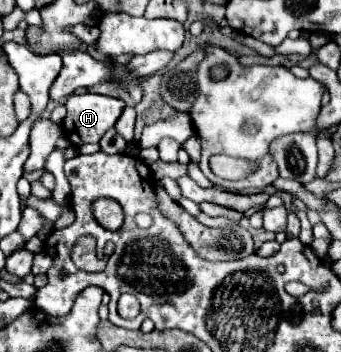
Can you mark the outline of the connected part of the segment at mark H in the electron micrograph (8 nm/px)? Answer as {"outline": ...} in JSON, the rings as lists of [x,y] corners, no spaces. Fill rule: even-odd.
{"outline":[[[71,94],[65,102],[67,116],[63,120],[63,132],[69,142],[81,146],[85,142],[99,142],[101,136],[113,128],[121,116],[125,102],[101,94]]]}

